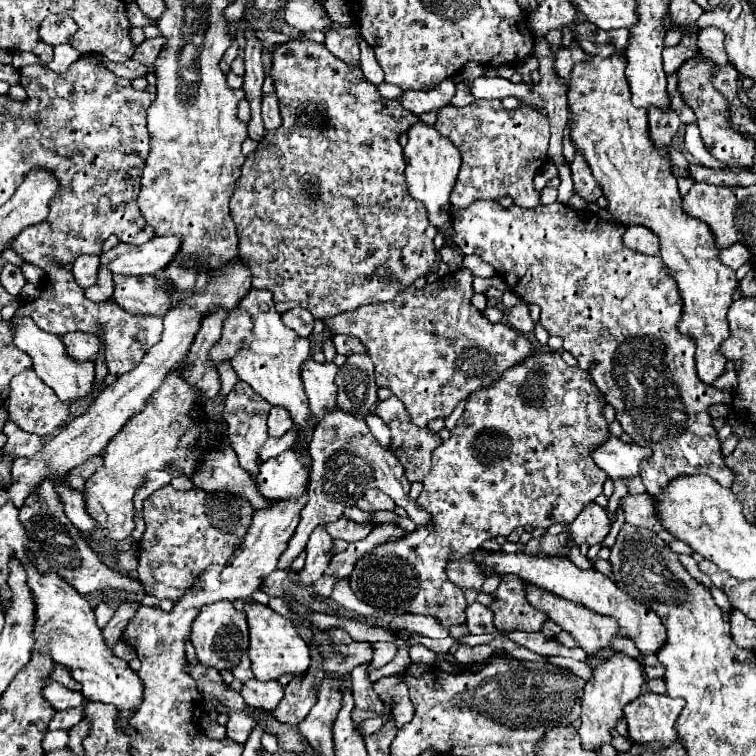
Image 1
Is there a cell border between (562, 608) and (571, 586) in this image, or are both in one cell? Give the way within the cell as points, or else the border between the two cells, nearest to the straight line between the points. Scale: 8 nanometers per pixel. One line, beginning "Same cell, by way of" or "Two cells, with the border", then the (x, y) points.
Two cells, with the border (541, 588), (554, 595), (564, 597), (564, 599), (585, 605), (588, 609), (592, 610)

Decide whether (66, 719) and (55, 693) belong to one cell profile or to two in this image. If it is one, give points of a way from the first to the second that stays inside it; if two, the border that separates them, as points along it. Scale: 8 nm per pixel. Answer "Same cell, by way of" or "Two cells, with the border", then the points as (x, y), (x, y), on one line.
Two cells, with the border (57, 712), (67, 711), (71, 708), (78, 708), (79, 706), (83, 705), (85, 698)

